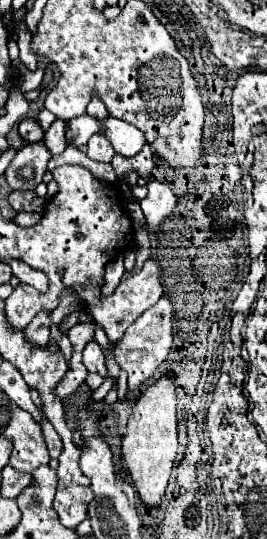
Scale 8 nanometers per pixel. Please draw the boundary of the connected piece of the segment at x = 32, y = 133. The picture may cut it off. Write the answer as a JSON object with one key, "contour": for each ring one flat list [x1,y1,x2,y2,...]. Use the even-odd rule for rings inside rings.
{"contour":[[32,118,20,120,20,122,18,122,18,132,20,132,20,136,22,136,24,140,28,140,28,142,40,142,42,136,44,136,42,126,40,126,36,120,32,120]]}

